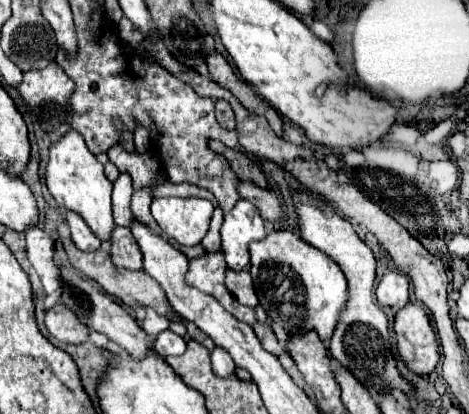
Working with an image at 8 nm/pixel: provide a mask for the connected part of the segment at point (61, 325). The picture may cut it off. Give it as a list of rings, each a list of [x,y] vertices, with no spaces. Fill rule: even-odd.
[[[62,302],[56,304],[54,308],[46,310],[44,322],[46,322],[50,334],[56,340],[60,340],[60,342],[66,342],[66,344],[82,344],[82,342],[88,340],[90,330]]]

